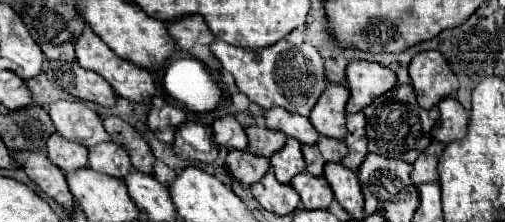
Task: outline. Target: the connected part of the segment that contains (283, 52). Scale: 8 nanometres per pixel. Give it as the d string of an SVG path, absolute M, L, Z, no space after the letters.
M215 39L211 43L211 51L219 59L223 69L233 75L239 91L245 93L253 103L257 103L263 109L271 109L279 105L293 113L309 115L311 107L317 103L319 95L325 89L327 77L323 71L323 59L317 53L317 49L309 43L295 47L287 41L277 41L275 45L253 51L253 49L231 47L229 43Z

